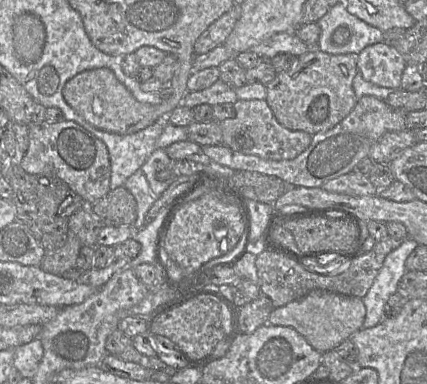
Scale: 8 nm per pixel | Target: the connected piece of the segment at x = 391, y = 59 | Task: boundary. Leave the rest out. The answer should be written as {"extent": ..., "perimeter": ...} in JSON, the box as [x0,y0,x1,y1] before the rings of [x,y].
{"extent":[357,42,406,90],"perimeter":[[[383,42],[365,47],[357,56],[357,68],[366,81],[393,90],[401,88],[406,65],[396,48]]]}

